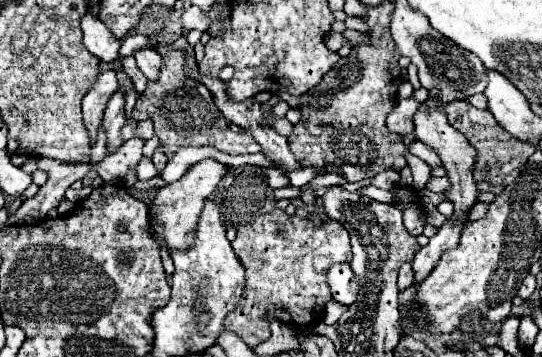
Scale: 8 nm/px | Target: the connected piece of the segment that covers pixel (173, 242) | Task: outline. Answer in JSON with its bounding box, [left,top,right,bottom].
[148,160,228,252]

